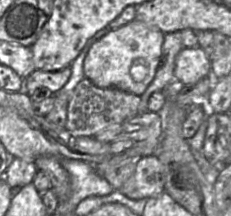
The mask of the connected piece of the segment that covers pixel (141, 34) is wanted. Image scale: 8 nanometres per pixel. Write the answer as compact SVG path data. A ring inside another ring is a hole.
M136 19L109 32L95 42L84 59L84 76L99 88L117 88L141 96L152 82L159 66L164 33Z

